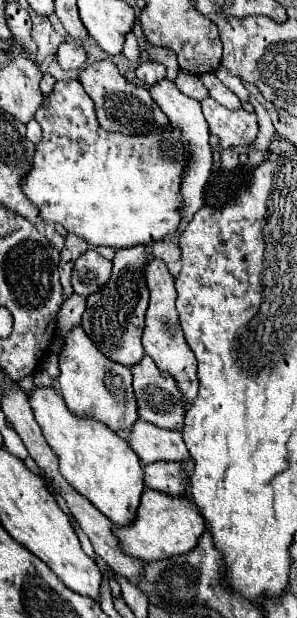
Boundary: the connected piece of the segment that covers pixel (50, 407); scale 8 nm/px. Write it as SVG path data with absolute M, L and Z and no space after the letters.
M37 387L29 393L29 405L43 437L61 463L61 475L87 497L111 523L129 525L135 519L143 493L143 465L133 449L107 425L91 417L71 413L53 387Z

